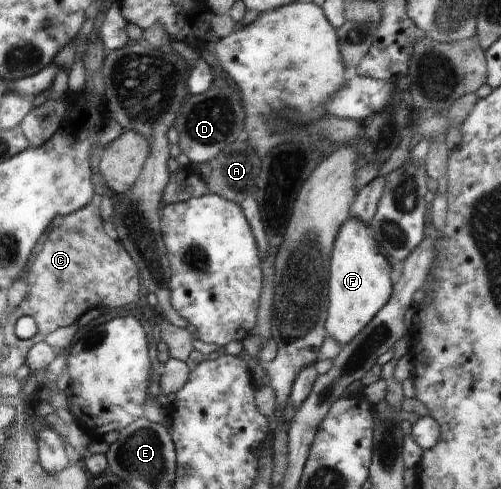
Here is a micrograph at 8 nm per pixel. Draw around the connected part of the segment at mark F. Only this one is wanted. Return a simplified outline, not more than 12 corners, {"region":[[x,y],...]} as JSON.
{"region":[[371,222],[341,226],[326,330],[349,343],[391,299]]}

